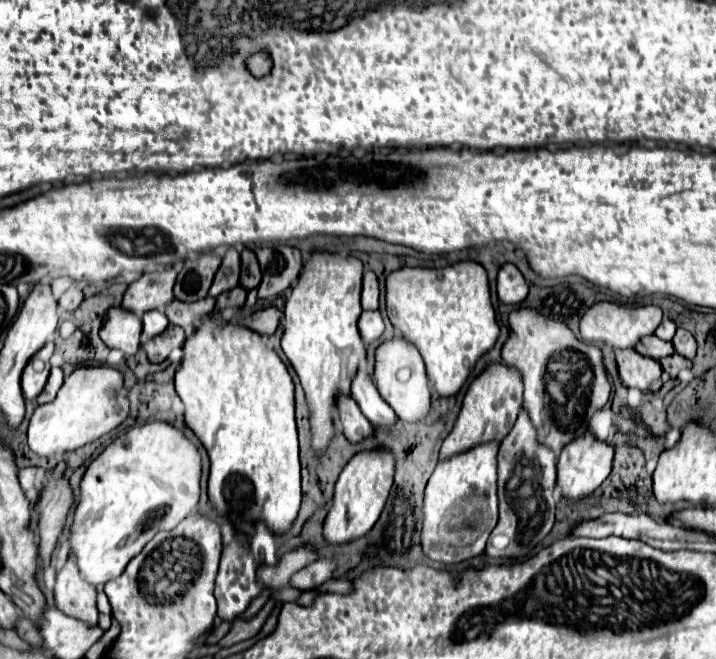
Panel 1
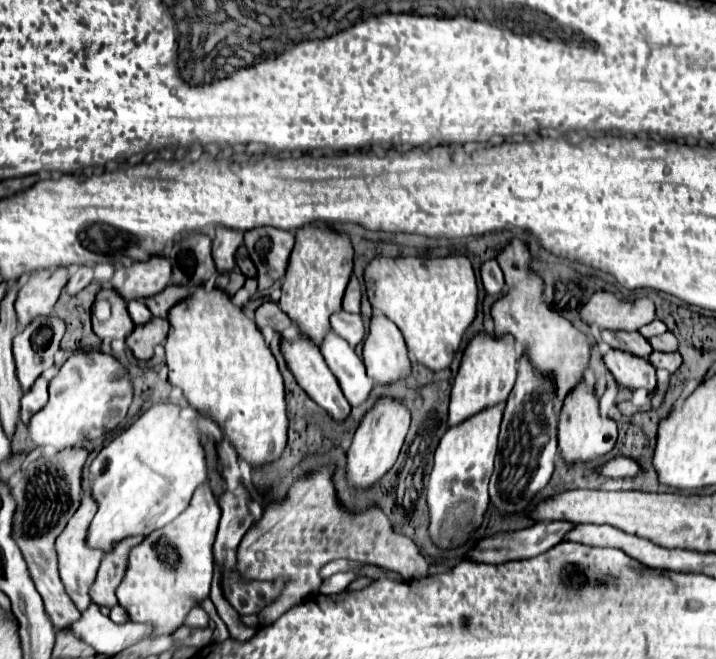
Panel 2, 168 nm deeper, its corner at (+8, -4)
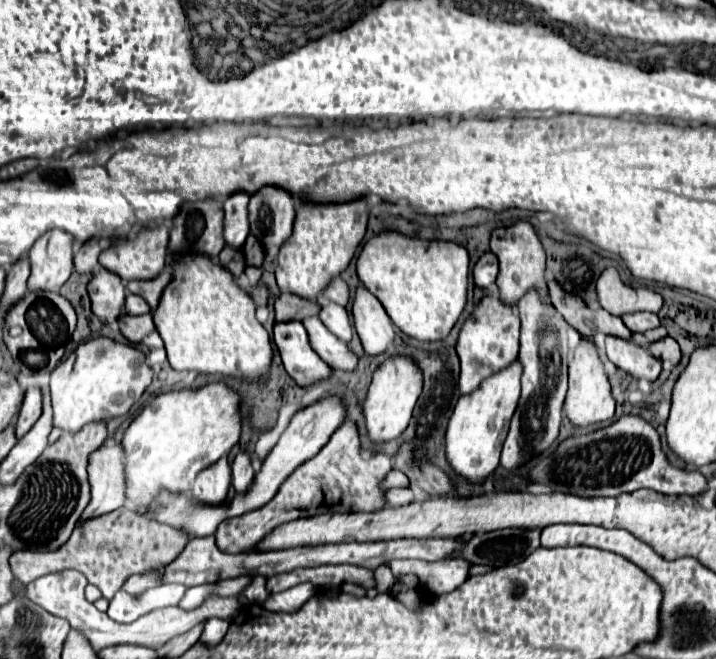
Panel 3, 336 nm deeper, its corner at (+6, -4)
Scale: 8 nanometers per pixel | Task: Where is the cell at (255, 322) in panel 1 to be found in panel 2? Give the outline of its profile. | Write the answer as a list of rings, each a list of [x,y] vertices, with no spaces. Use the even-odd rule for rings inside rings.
[[[264,302],[256,310],[256,324],[272,326],[276,332],[284,332],[288,326],[292,326],[292,320],[280,310],[280,306],[276,302]]]

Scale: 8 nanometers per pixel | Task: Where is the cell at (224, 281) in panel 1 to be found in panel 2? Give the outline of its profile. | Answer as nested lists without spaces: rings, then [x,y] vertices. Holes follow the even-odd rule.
[[[224,226],[216,228],[216,236],[214,236],[214,246],[212,246],[212,256],[216,262],[218,272],[232,272],[236,262],[234,262],[234,254],[238,250],[238,246],[242,244],[242,234],[240,230],[224,230]]]

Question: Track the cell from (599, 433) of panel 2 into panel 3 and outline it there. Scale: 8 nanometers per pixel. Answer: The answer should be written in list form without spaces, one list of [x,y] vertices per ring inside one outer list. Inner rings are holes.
[[[590,340],[580,342],[578,348],[570,354],[568,366],[570,366],[570,388],[564,402],[564,416],[576,428],[604,424],[610,418],[614,418],[614,398],[610,396],[610,384],[608,384],[598,348]]]

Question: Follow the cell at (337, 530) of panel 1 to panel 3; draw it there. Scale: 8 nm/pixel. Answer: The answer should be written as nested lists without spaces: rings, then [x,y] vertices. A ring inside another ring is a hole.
[[[390,358],[374,372],[368,396],[364,400],[364,418],[370,442],[374,444],[390,442],[408,428],[420,390],[422,390],[422,374],[418,366],[408,358]]]

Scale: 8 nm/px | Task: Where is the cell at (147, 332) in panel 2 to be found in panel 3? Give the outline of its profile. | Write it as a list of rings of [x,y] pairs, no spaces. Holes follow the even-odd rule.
[[[122,314],[122,320],[118,320],[118,324],[120,324],[120,330],[126,336],[126,340],[132,344],[140,344],[150,332],[156,330],[152,314],[144,314],[144,316]]]

